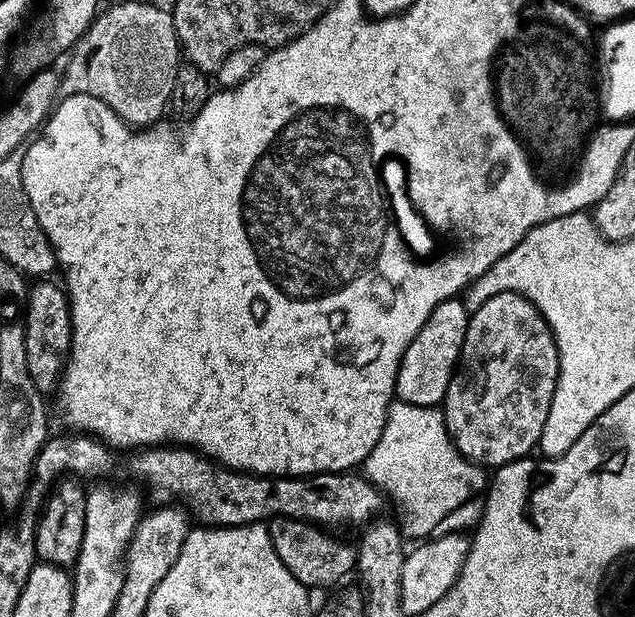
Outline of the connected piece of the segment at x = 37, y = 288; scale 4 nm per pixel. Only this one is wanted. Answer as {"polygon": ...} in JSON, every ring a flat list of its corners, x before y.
{"polygon":[[51,278,36,279,30,285,25,297,25,305,27,304,27,320,25,319,24,330,26,361,29,366,29,374,32,375,37,390,44,394,56,391,67,357,71,355,71,306,67,303,66,291,58,283,55,285,53,281,54,279]]}

